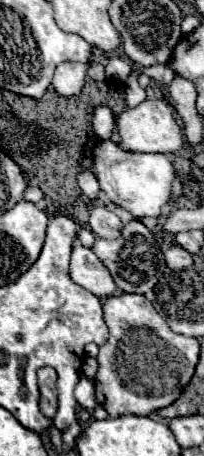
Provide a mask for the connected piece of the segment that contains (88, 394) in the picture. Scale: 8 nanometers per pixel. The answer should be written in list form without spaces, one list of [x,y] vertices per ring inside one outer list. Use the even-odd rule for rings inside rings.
[[[83,376],[83,378],[79,380],[77,388],[75,388],[75,398],[77,398],[77,402],[79,402],[83,408],[93,410],[93,408],[97,406],[97,400],[95,400],[95,384],[93,384],[93,380],[89,380],[89,378]]]

